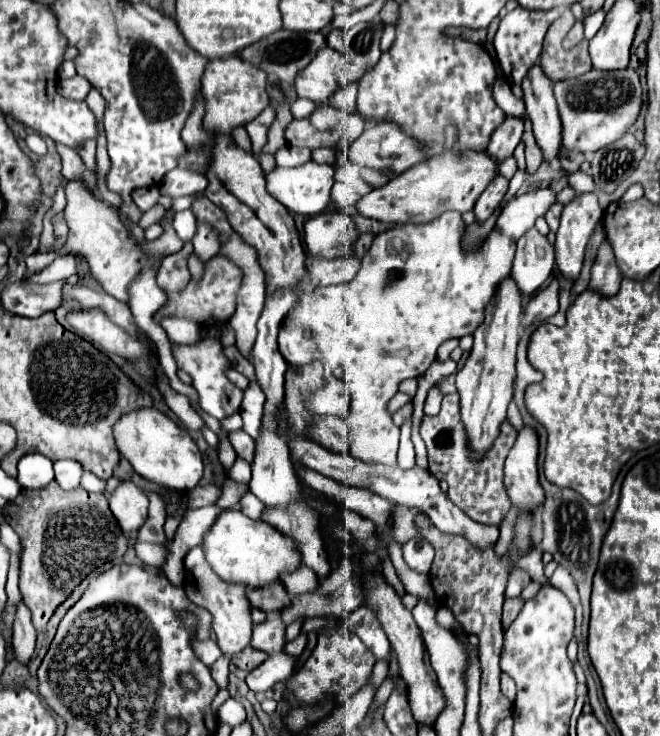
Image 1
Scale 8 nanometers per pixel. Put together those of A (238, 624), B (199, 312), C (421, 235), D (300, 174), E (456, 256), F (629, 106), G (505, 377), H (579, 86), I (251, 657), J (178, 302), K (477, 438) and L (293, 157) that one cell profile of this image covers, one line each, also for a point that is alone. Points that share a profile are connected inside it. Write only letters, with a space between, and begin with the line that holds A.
A
B J
C E
D
F H
G K
I
L

